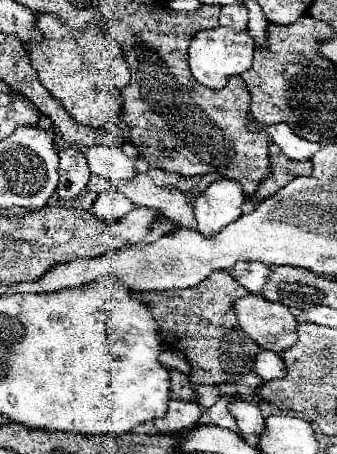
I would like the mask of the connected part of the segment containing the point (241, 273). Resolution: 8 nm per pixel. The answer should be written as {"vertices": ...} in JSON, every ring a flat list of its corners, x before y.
{"vertices":[[239,261,227,273,231,273,231,277,239,285,243,285,249,293,261,293,263,285,267,283,267,277,269,277,267,265,257,263,257,261]]}

